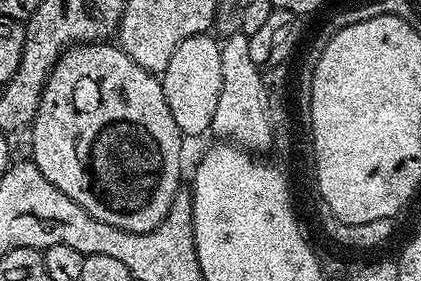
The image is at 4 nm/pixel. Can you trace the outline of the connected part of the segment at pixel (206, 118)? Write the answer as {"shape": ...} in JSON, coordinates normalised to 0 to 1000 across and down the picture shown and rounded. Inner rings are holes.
{"shape":[[[473,117],[451,139],[432,139],[404,196],[385,263],[385,299],[404,409],[423,438],[439,491],[475,488],[501,463],[508,391],[518,381],[518,338],[527,338],[527,181],[525,149],[494,117]]]}

